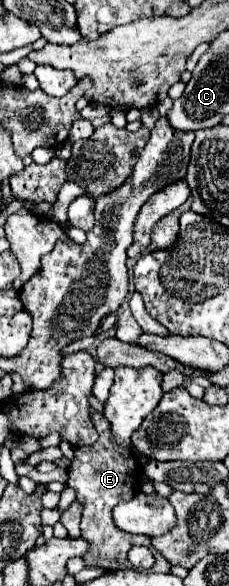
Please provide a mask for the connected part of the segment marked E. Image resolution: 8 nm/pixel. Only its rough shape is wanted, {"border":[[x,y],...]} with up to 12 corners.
{"border":[[98,440],[74,450],[68,486],[84,502],[86,566],[118,570],[150,538],[112,526],[112,508],[140,484],[132,450],[110,440]]}

